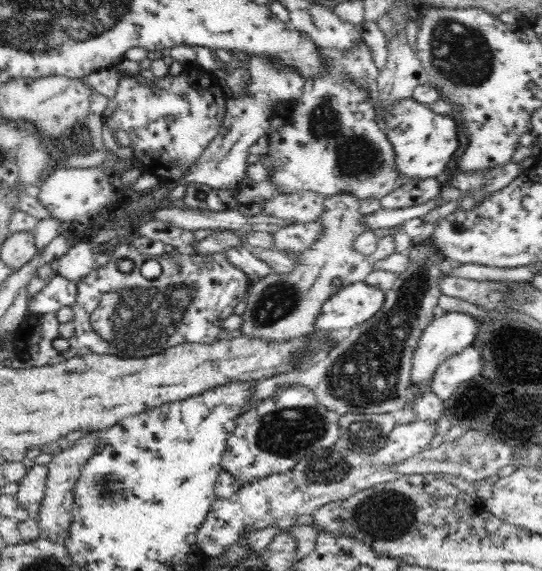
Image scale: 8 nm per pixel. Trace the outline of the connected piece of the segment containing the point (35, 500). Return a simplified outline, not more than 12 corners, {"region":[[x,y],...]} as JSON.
{"region":[[35,464],[18,482],[16,500],[38,513],[47,464]]}

